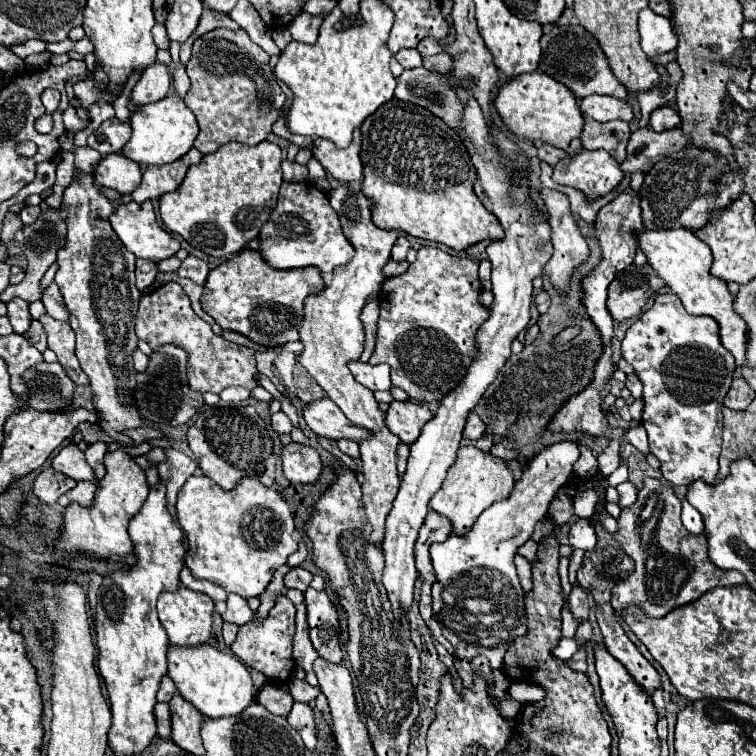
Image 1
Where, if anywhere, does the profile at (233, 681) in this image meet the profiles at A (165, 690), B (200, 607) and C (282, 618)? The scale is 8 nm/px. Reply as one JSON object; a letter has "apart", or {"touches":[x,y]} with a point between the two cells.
{"A":{"touches":[173,682]},"B":{"touches":[188,645]},"C":{"touches":[239,659]}}

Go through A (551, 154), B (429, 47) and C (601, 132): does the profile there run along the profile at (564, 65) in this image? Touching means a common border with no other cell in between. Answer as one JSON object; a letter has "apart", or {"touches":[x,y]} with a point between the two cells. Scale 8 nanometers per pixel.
{"A":"apart","B":"apart","C":"apart"}

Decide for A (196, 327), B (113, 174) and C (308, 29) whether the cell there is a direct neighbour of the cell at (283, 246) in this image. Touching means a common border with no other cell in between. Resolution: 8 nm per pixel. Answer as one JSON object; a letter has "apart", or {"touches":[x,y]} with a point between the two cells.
{"A":"apart","B":"apart","C":"apart"}

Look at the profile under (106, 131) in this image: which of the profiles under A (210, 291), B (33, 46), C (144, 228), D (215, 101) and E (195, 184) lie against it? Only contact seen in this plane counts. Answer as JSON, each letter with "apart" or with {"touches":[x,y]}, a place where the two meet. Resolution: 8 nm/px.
{"A":"apart","B":"apart","C":"apart","D":"apart","E":"apart"}

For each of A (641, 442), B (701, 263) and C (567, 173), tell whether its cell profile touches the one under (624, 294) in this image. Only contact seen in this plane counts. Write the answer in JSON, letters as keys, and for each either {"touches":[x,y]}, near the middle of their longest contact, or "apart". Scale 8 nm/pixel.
{"A":"apart","B":{"touches":[656,272]},"C":"apart"}

